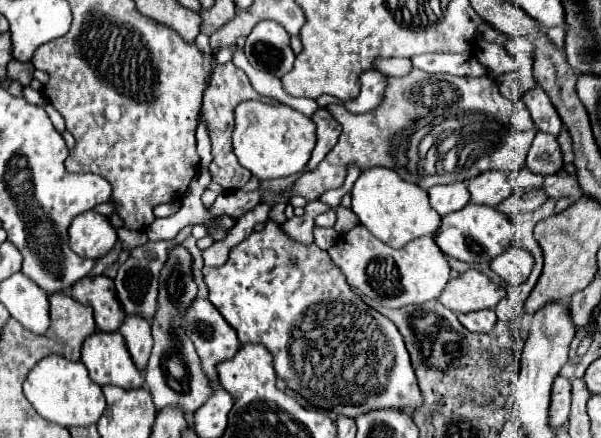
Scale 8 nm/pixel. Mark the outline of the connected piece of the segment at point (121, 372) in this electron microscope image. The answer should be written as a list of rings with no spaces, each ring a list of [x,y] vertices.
[[[93,332],[83,342],[81,362],[87,366],[89,376],[99,386],[113,384],[121,388],[143,386],[143,376],[135,368],[125,340],[119,332]]]

